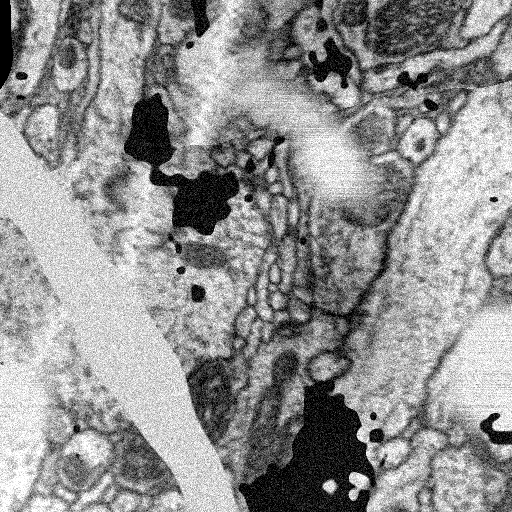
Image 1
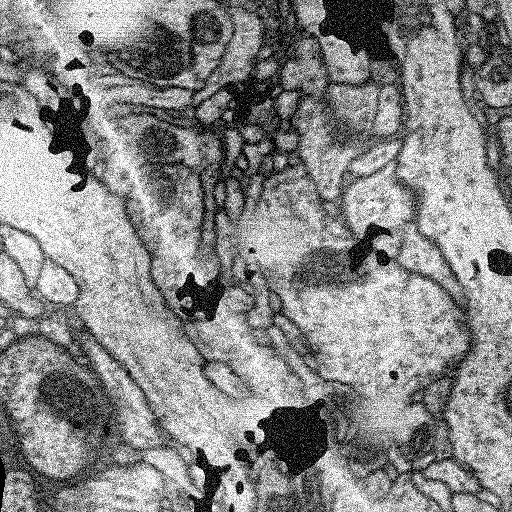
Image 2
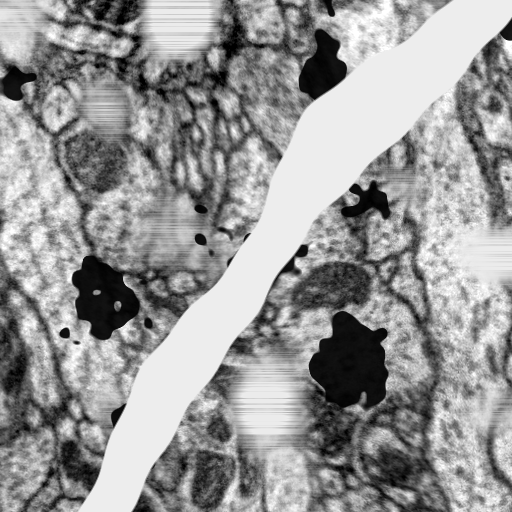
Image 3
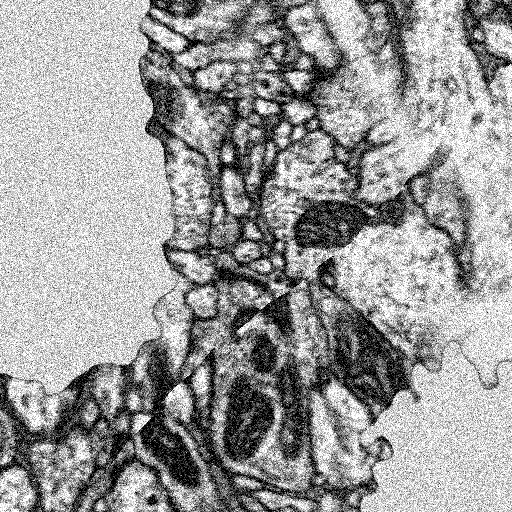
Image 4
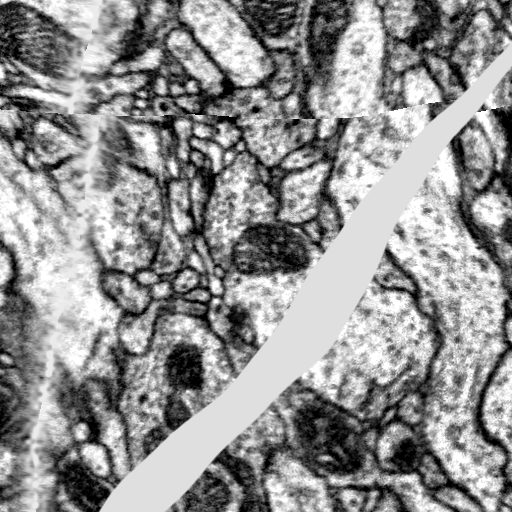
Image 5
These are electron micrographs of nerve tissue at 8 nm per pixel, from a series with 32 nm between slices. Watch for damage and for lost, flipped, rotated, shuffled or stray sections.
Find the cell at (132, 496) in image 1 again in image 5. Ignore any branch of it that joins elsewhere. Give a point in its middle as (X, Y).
(354, 500)

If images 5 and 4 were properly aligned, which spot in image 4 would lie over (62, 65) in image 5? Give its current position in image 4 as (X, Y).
(173, 0)

